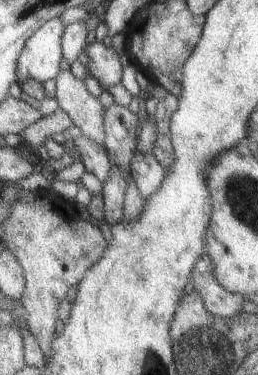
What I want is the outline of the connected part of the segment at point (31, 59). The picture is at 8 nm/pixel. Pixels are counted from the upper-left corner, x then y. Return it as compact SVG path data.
M59 18L46 22L29 42L26 42L18 60L17 80L20 85L30 79L43 83L56 79L61 73L60 62L65 59L63 35L67 27Z

